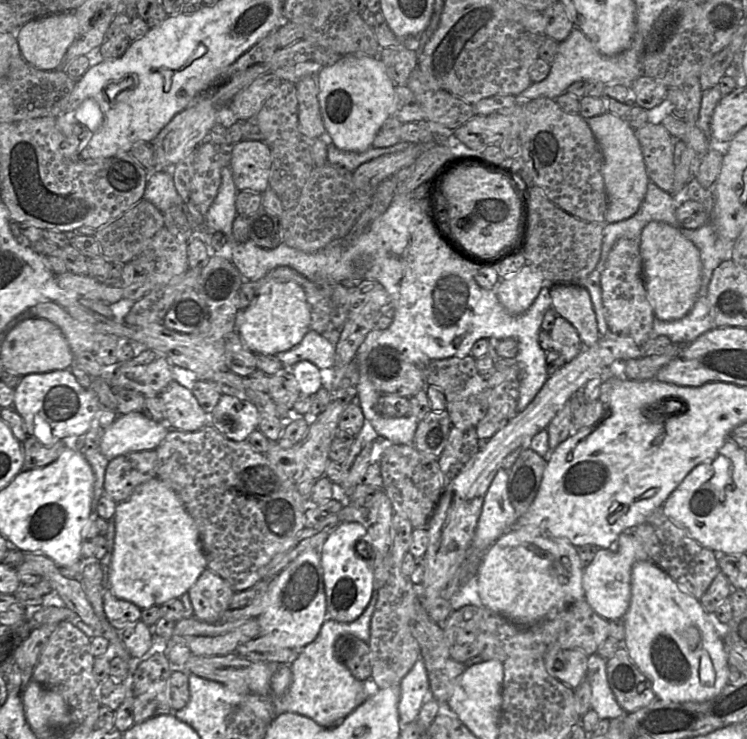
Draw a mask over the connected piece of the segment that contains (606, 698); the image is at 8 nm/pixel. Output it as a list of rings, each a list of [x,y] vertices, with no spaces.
[[[597,652],[588,656],[587,680],[591,686],[591,708],[596,711],[599,719],[616,719],[626,712],[618,704],[612,692],[606,671],[607,661]]]

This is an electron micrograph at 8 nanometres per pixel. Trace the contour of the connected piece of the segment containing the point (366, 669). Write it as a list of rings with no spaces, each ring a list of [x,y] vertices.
[[[351,634],[339,636],[334,645],[336,659],[359,681],[371,677],[371,652],[368,643]]]

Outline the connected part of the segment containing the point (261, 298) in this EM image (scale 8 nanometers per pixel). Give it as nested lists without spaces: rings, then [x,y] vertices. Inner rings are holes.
[[[293,281],[275,282],[259,290],[251,305],[239,310],[235,330],[255,354],[277,355],[297,346],[310,330],[311,310],[304,289]]]

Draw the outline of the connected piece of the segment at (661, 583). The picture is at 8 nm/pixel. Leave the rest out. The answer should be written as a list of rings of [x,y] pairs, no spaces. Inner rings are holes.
[[[650,560],[632,567],[631,602],[623,617],[626,634],[623,646],[631,660],[651,682],[657,699],[674,703],[703,702],[716,697],[728,682],[728,658],[724,640],[700,601],[683,590],[662,568]]]

